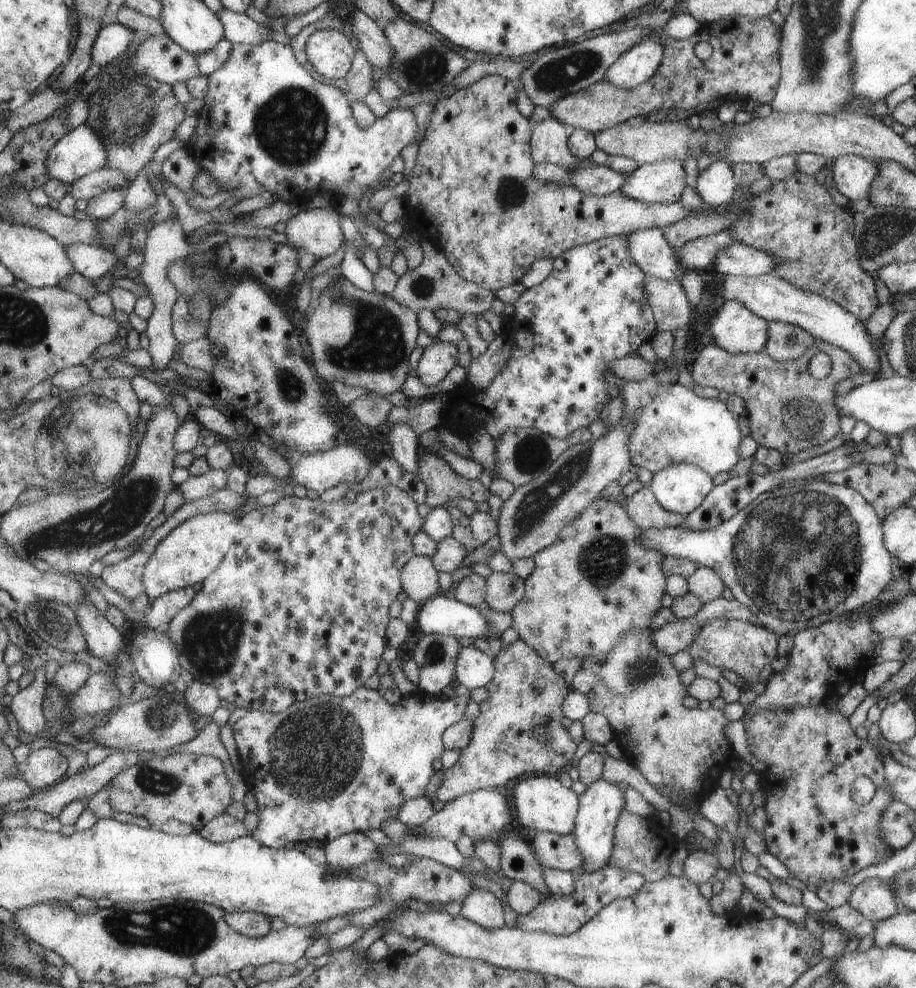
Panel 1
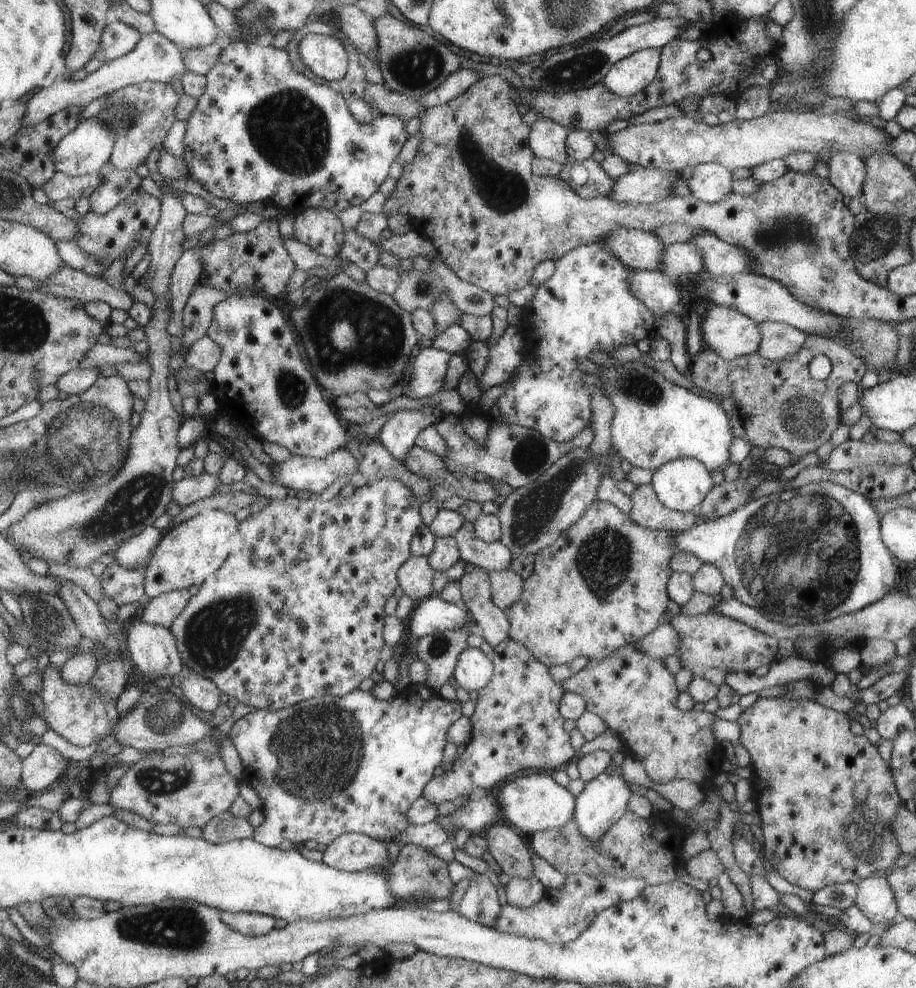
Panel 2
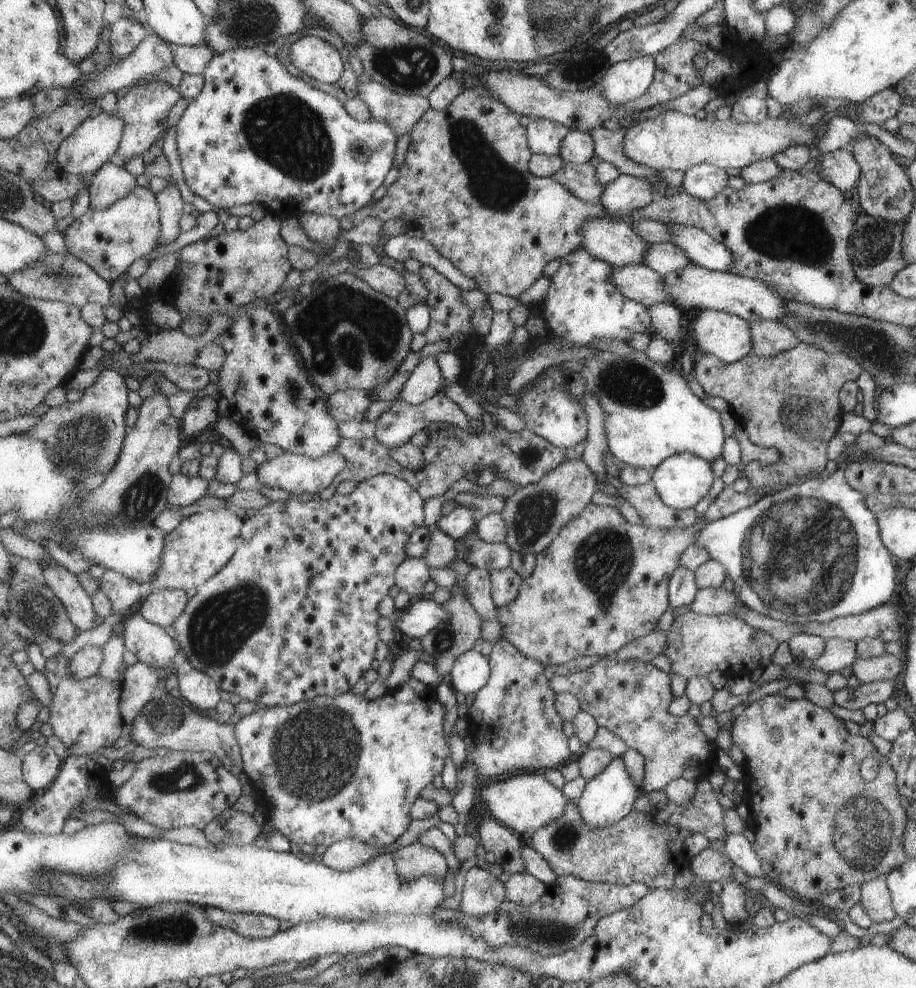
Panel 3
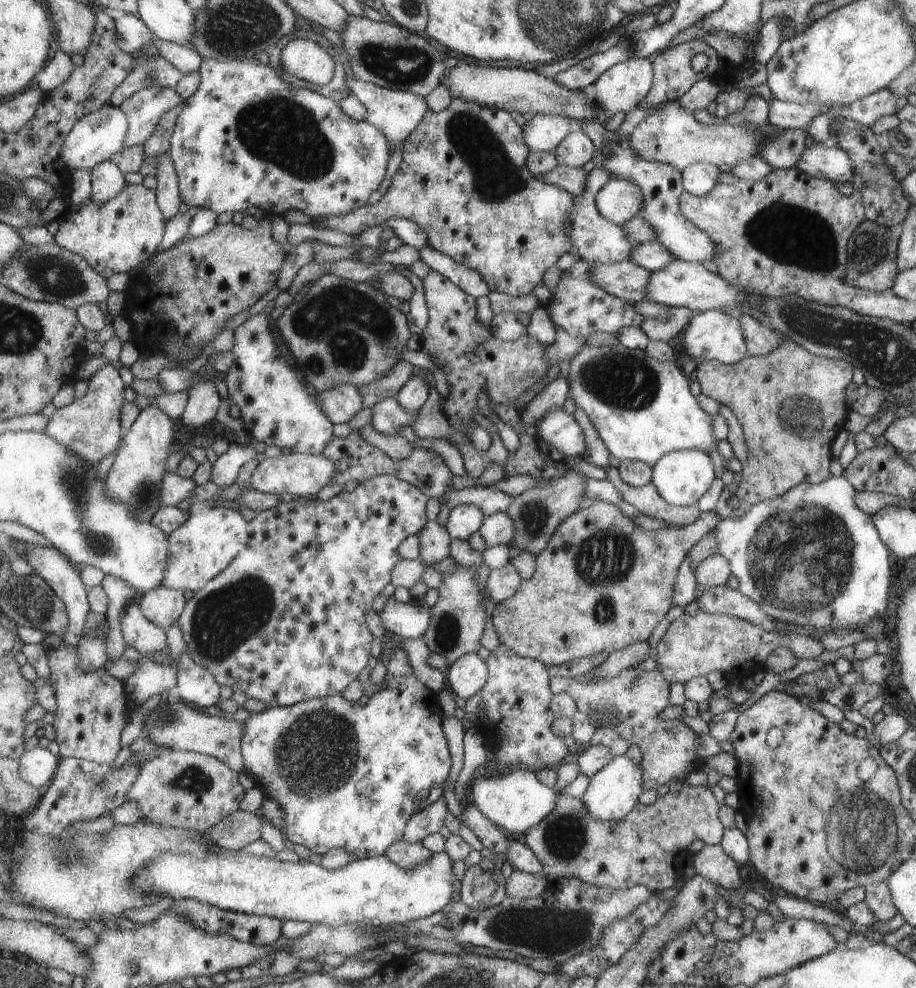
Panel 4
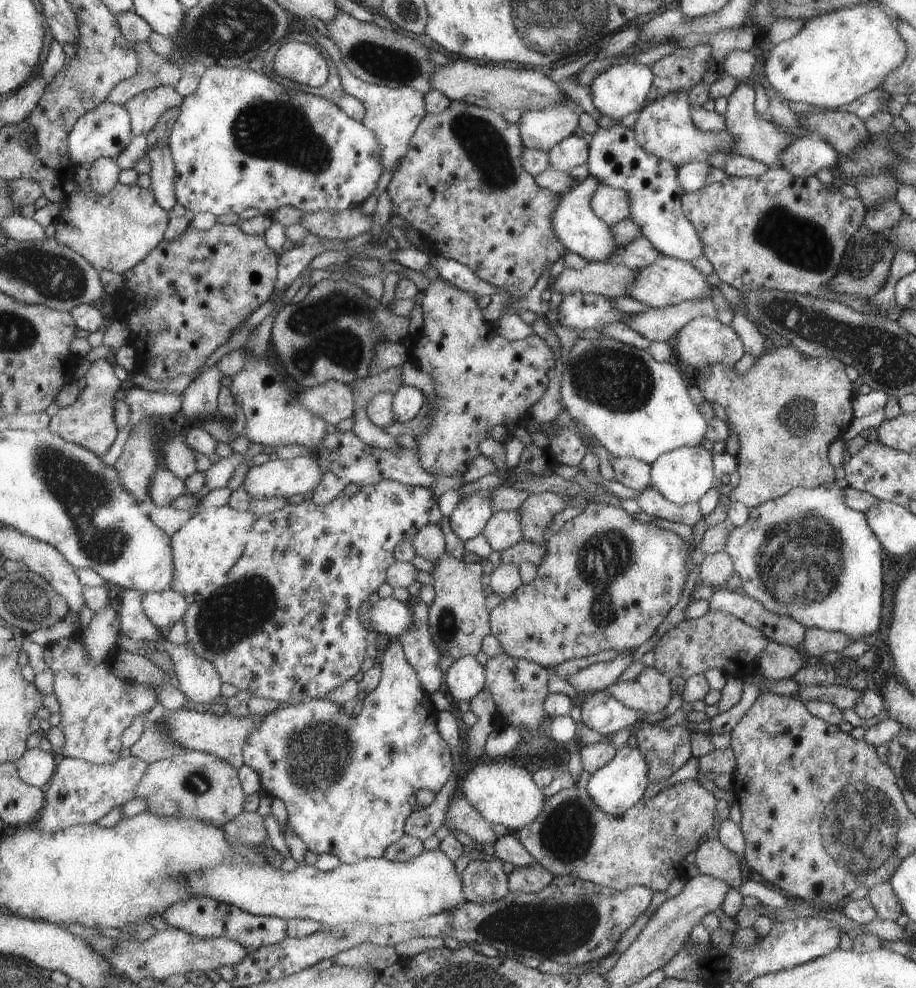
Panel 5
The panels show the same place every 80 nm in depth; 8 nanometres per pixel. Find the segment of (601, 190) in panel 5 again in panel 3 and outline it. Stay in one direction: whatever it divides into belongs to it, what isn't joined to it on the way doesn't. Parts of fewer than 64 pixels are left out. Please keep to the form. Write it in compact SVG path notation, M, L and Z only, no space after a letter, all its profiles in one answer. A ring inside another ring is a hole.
M619 174L605 185L597 201L601 202L618 221L626 221L628 215L648 206L655 197L649 180Z

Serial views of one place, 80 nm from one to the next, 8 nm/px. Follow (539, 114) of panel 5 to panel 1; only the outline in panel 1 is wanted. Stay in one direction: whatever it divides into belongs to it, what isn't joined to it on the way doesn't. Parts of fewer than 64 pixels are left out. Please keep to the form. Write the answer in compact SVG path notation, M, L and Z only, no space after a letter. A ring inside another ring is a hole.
M542 119L533 126L530 134L531 158L536 163L557 164L571 170L580 161L570 153L566 138L565 126L557 119Z

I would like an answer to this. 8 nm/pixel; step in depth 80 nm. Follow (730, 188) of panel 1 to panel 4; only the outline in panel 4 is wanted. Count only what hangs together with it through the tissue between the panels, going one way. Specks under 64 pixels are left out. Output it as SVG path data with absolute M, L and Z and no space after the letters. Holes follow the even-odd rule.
M697 162L681 170L682 190L695 196L705 196L717 184L720 174L717 166Z

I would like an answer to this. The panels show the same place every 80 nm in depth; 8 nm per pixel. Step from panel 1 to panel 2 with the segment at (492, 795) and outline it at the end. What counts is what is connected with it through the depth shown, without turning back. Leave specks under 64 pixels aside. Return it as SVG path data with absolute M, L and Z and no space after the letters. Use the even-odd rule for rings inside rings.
M483 796L479 800L470 800L464 805L457 806L452 816L438 817L435 822L443 828L443 830L451 829L454 835L457 828L465 828L471 834L484 834L493 824L493 816L500 813L499 804L493 800L491 796Z

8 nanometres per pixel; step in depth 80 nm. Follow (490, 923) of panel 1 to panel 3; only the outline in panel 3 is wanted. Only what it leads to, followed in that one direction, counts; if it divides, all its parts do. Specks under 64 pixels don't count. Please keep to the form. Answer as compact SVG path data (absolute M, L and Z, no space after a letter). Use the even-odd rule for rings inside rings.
M473 866L465 876L459 908L477 918L486 917L504 899L504 884L485 868Z

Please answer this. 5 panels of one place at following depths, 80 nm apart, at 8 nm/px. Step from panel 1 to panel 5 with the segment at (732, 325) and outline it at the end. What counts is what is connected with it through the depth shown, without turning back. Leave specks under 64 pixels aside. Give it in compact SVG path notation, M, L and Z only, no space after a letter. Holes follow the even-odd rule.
M707 316L693 318L672 338L670 345L673 347L674 359L682 367L689 365L693 369L701 370L709 364L734 365L745 352L738 332L733 327L722 324L718 318L707 318Z

